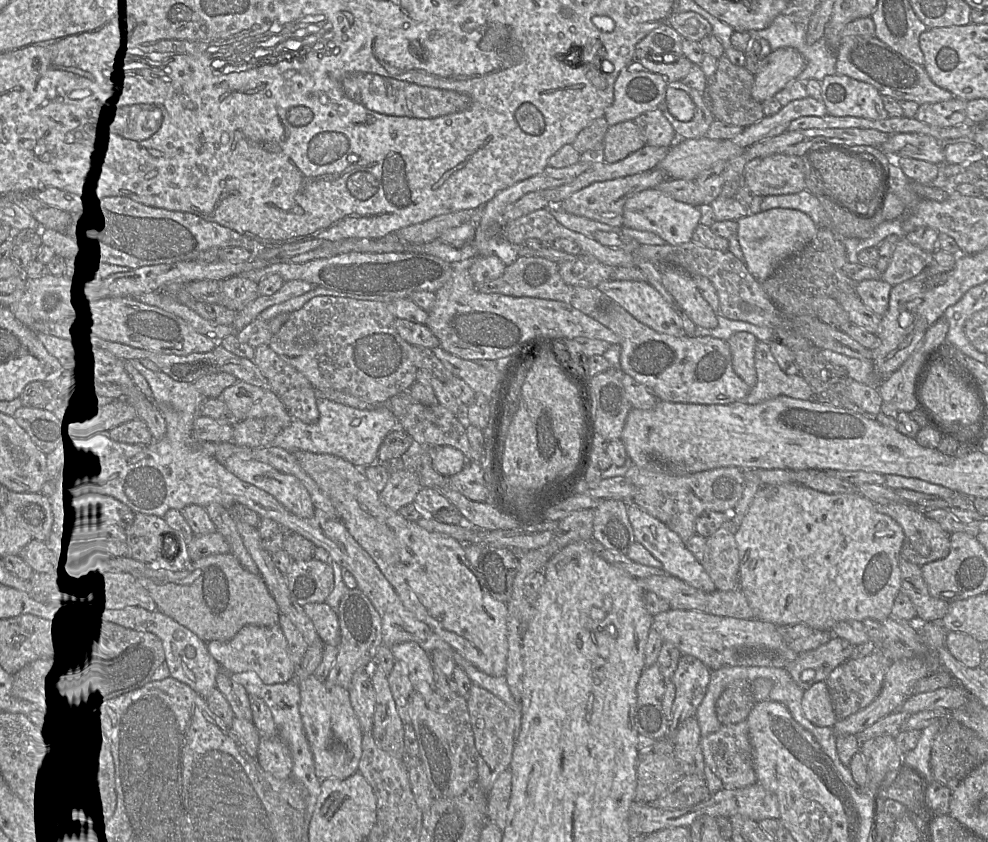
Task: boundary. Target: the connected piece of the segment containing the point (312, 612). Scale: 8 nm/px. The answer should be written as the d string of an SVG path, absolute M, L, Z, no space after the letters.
M326 602L305 604L303 610L311 619L321 641L325 645L338 647L340 626L336 610Z

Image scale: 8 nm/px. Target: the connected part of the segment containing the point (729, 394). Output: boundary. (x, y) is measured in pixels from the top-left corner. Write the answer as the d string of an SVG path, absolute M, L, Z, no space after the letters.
M609 301L593 318L621 338L620 369L645 385L659 400L674 403L732 404L743 401L750 387L735 373L727 341L711 336L674 337L658 333Z

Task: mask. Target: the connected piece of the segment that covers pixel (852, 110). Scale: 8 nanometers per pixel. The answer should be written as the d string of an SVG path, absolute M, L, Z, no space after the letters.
M829 75L821 81L822 102L830 116L885 120L889 115L881 96L872 85L846 75Z

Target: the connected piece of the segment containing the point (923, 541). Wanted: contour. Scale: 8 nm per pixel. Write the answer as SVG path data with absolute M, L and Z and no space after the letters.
M904 501L881 504L874 503L877 512L886 514L894 519L903 529L904 540L900 556L906 561L923 566L929 562L945 558L950 551L950 534L936 521L928 518L924 510Z

